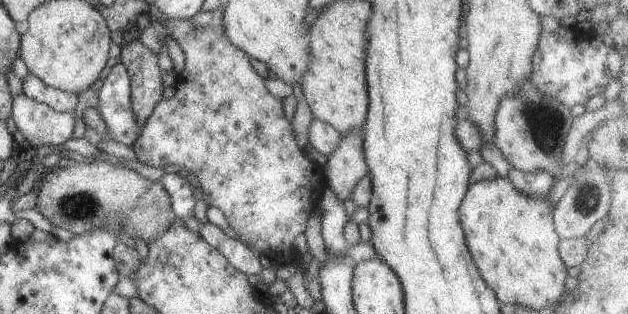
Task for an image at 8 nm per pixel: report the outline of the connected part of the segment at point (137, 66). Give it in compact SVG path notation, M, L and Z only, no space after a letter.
M137 41L121 47L120 59L130 76L137 128L143 130L155 104L163 99L162 70L157 65L157 54Z

